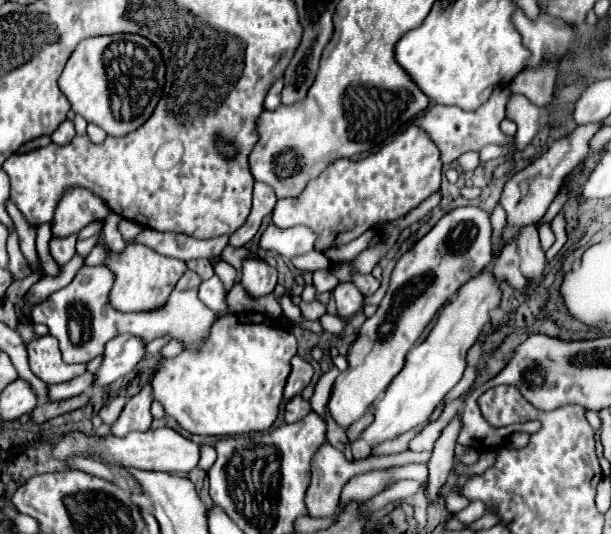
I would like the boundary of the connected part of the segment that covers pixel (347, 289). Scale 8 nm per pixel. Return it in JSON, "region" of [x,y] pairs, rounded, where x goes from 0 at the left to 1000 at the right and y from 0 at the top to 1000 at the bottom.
{"region":[[[553,530],[547,541],[547,556],[556,594],[576,594],[576,586],[589,582],[596,567],[596,552],[589,552],[579,530]]]}

